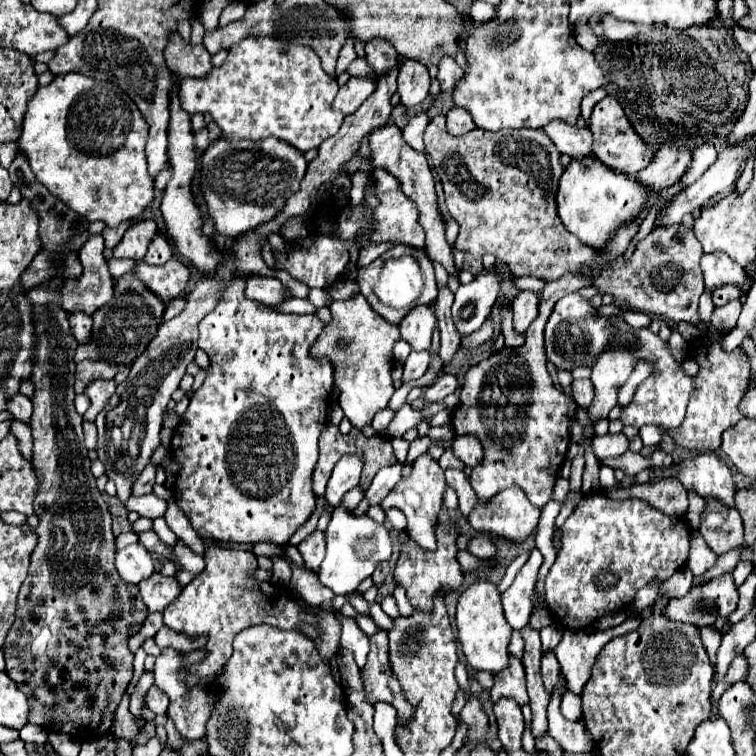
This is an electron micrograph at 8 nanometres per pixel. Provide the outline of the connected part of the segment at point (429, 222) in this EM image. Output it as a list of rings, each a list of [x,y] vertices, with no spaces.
[[[386,123],[386,125],[378,127],[378,129],[374,129],[374,131],[370,133],[368,145],[370,145],[370,157],[368,157],[370,163],[372,163],[374,167],[382,167],[382,169],[390,171],[390,173],[400,181],[402,191],[406,193],[406,197],[410,197],[410,199],[416,203],[416,207],[418,207],[418,211],[420,211],[418,221],[420,221],[420,225],[422,225],[424,231],[426,231],[426,253],[428,253],[436,263],[440,263],[440,265],[448,271],[450,277],[458,277],[458,275],[460,275],[460,269],[458,269],[456,263],[454,263],[454,249],[452,249],[452,245],[446,241],[446,225],[442,223],[440,213],[438,213],[438,197],[436,197],[436,191],[434,191],[434,177],[432,177],[432,171],[430,171],[430,167],[428,167],[426,155],[420,153],[420,151],[416,151],[416,149],[412,149],[412,147],[404,141],[402,129],[400,129],[398,125],[394,125],[394,123]]]

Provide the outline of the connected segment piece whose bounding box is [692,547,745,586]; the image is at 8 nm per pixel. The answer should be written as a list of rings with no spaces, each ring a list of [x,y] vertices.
[[[745,547],[730,550],[729,552],[718,557],[716,565],[709,569],[704,575],[693,578],[692,586],[709,581],[719,577],[724,573],[731,573],[740,560],[740,556]]]

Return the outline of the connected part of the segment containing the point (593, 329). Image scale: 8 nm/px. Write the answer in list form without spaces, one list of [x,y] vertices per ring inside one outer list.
[[[578,293],[566,295],[562,297],[548,323],[546,323],[546,357],[550,363],[554,363],[556,367],[562,369],[574,369],[576,365],[592,365],[596,355],[600,355],[608,341],[610,341],[610,333],[606,331],[606,317],[596,315],[596,309],[590,305],[588,299],[582,299]]]

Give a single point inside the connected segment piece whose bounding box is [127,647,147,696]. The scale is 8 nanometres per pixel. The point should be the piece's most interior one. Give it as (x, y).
(139, 658)

